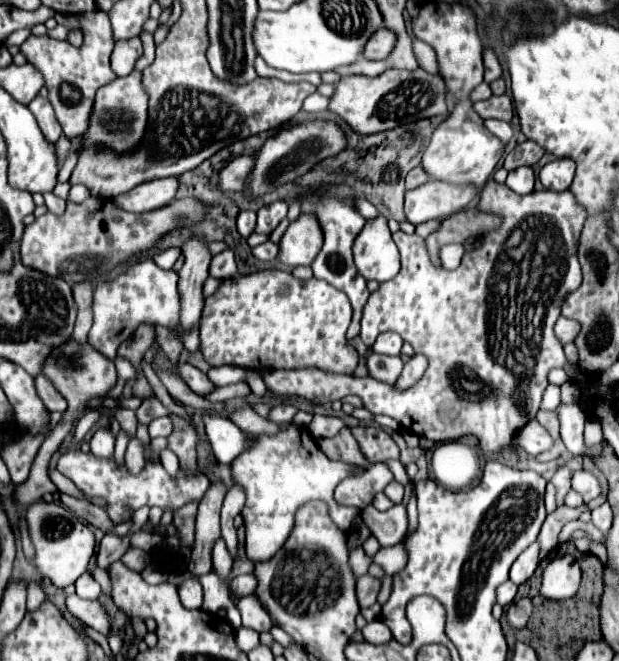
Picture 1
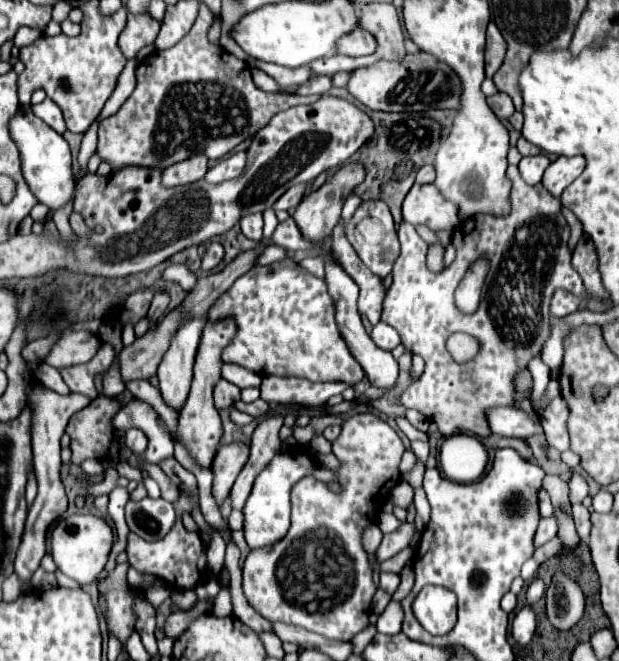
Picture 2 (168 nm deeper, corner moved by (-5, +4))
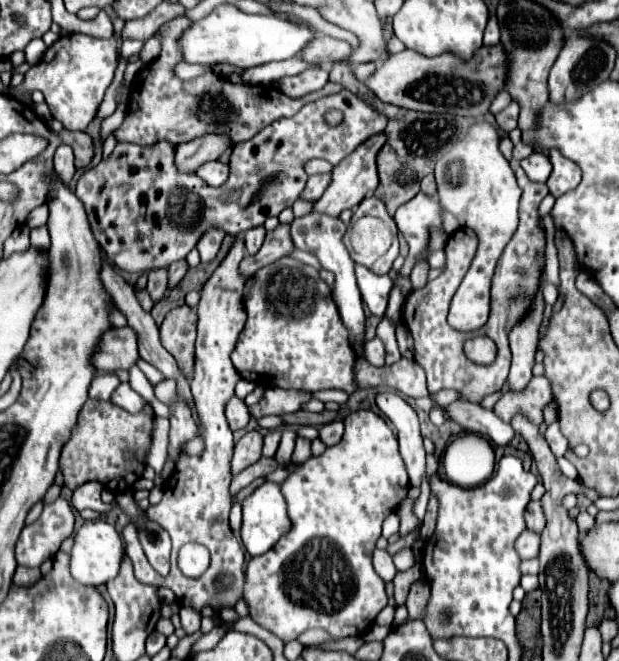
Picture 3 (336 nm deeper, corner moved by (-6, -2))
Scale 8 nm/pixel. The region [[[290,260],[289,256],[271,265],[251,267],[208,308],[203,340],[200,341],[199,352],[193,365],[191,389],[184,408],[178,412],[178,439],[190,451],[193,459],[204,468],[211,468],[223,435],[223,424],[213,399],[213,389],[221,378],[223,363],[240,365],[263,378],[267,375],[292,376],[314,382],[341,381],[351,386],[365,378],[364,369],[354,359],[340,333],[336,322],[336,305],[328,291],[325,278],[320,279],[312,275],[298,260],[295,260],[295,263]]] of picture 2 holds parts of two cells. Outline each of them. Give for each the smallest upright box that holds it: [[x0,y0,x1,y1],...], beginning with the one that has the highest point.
[[207,256,365,386],[178,321,236,468]]

